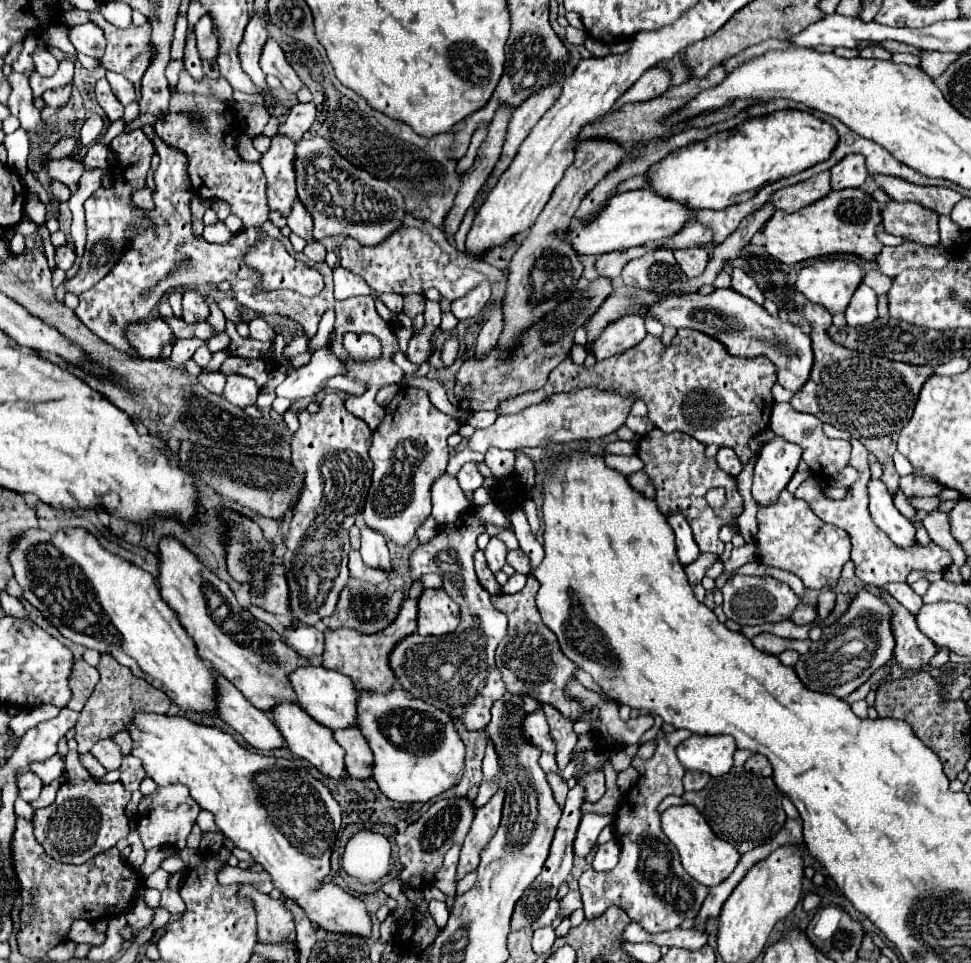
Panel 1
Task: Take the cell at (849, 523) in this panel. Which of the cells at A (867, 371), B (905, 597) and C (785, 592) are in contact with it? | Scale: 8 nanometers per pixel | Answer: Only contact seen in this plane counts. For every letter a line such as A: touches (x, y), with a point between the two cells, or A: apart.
A: touches (861, 443)
B: touches (890, 582)
C: apart

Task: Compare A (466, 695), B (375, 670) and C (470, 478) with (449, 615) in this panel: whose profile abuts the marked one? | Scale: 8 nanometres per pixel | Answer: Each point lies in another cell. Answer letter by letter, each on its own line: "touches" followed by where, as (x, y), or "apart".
A: touches (457, 625)
B: touches (417, 615)
C: apart

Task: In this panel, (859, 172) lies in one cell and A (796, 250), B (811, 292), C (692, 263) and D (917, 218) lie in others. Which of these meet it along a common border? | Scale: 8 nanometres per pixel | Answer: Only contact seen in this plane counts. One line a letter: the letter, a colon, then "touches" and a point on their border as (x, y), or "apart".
A: touches (845, 188)
B: apart
C: apart
D: apart

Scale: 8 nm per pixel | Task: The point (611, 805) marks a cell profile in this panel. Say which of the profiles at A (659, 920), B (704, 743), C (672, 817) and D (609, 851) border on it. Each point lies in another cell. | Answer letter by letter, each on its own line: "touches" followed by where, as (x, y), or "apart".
A: touches (618, 806)
B: apart
C: apart
D: apart

